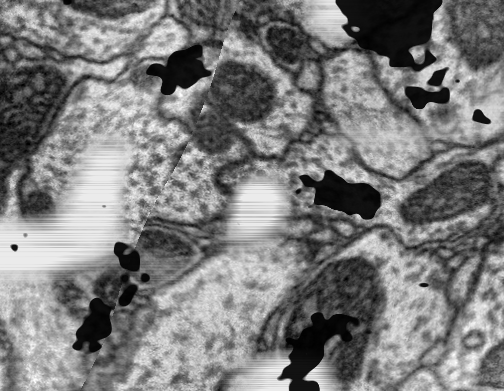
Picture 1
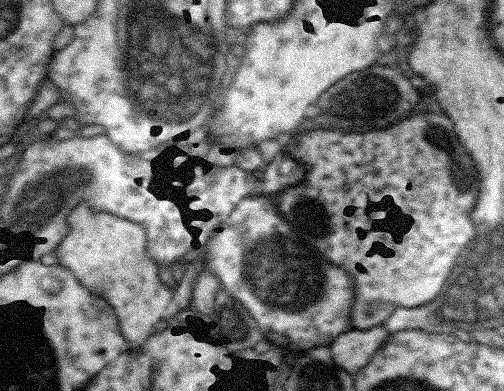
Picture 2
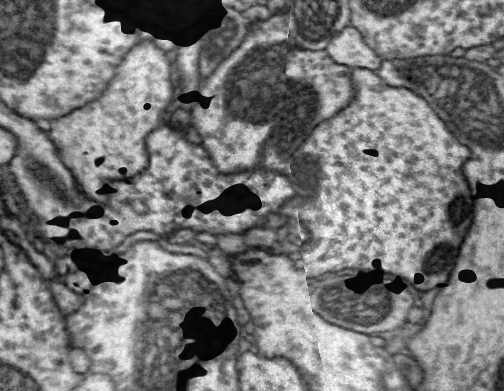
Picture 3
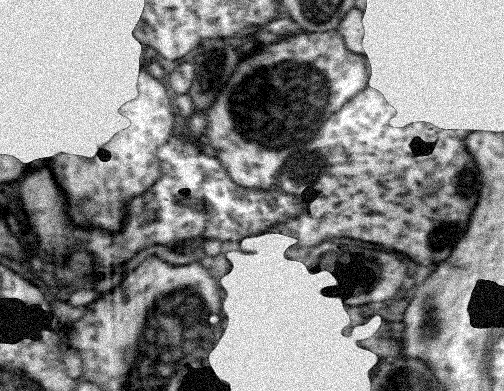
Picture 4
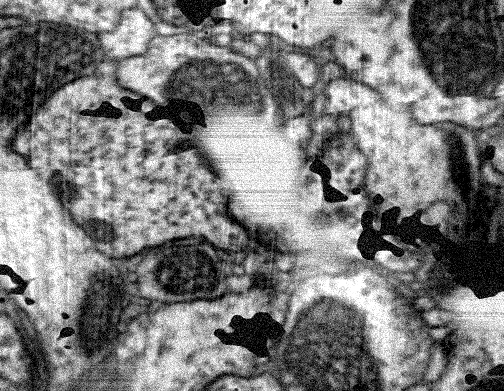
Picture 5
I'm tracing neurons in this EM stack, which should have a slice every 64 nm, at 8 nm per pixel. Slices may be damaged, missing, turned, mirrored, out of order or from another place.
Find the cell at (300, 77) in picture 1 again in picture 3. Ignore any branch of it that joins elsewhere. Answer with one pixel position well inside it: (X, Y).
(186, 62)

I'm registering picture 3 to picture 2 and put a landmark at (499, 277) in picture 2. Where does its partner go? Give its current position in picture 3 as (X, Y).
(488, 110)

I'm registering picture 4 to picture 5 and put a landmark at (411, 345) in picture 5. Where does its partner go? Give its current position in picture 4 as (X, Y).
(100, 342)

